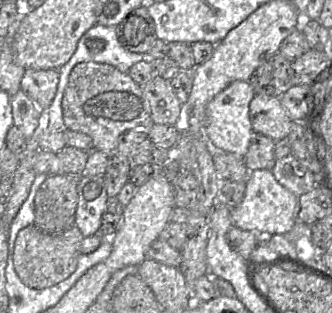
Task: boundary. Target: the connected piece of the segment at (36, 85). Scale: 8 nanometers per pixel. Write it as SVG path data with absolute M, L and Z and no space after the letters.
M26 69L21 80L21 90L45 114L56 94L58 81L56 69Z

